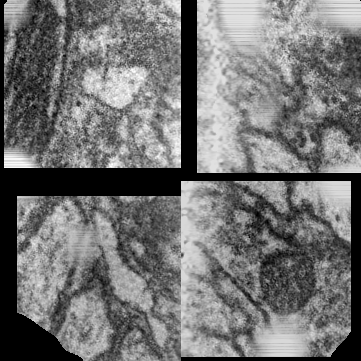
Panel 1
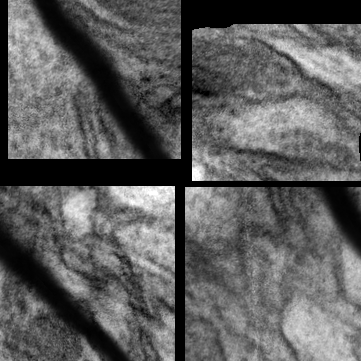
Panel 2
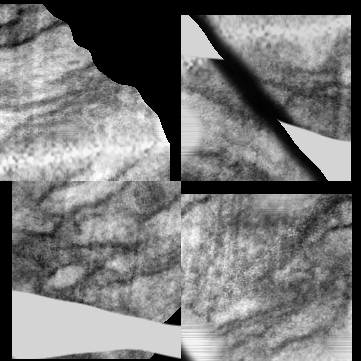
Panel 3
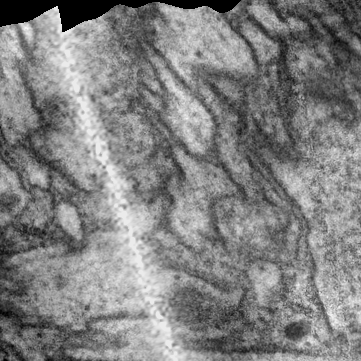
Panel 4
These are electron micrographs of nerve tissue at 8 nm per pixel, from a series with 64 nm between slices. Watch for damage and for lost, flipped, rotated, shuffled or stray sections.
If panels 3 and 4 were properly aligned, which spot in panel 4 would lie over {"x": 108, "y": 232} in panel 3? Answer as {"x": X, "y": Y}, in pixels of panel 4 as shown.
{"x": 66, "y": 161}

